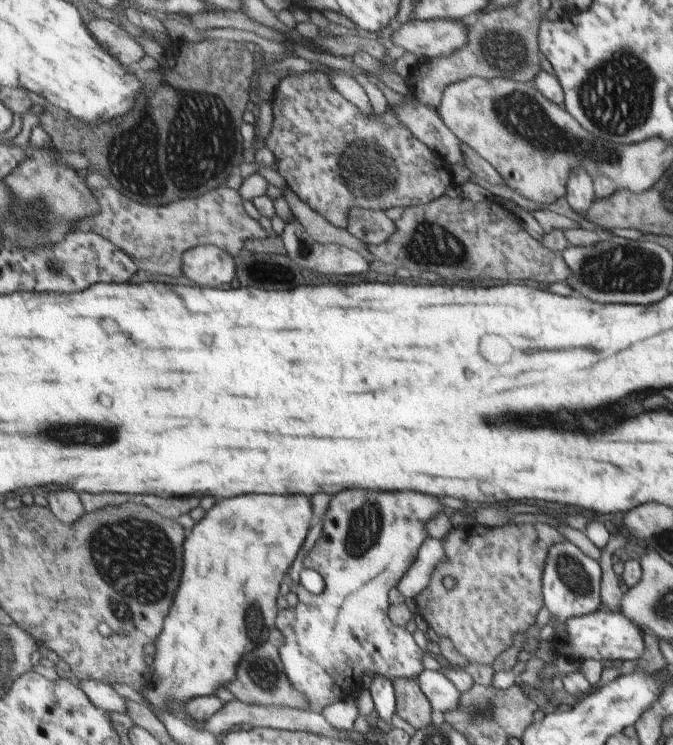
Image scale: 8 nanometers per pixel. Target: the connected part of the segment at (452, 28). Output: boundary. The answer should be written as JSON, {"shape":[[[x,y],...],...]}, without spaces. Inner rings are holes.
{"shape":[[[411,18],[396,27],[392,42],[417,58],[450,56],[467,45],[467,26],[463,20]]]}

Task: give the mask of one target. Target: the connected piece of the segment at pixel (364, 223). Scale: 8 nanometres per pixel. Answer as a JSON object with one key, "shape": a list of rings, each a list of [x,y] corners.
{"shape":[[[356,207],[348,212],[348,226],[345,230],[369,247],[384,244],[396,232],[396,226],[384,211]]]}

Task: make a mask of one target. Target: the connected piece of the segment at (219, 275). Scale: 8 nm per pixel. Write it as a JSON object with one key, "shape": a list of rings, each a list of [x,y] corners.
{"shape":[[[200,246],[187,253],[184,270],[200,286],[224,286],[236,280],[238,259],[218,246]]]}

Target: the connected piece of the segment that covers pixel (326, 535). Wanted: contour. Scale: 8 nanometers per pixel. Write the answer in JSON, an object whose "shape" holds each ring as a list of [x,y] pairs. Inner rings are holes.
{"shape":[[[348,490],[348,492],[340,492],[340,496],[332,496],[330,505],[323,518],[324,528],[322,535],[318,538],[316,544],[308,556],[304,559],[304,569],[312,569],[322,576],[324,579],[324,591],[320,594],[312,594],[308,592],[304,587],[300,586],[298,589],[298,604],[294,608],[288,610],[282,610],[277,621],[277,629],[284,635],[284,643],[278,645],[281,662],[284,666],[284,671],[288,681],[299,690],[301,694],[305,696],[311,702],[311,709],[316,712],[322,712],[322,710],[333,703],[338,702],[338,698],[346,696],[348,694],[353,697],[354,692],[358,691],[354,688],[354,684],[358,684],[358,678],[364,676],[364,672],[380,674],[386,676],[390,681],[400,677],[407,677],[417,679],[420,674],[425,670],[422,659],[424,651],[418,647],[418,644],[414,642],[413,634],[410,634],[405,627],[394,624],[390,618],[390,602],[388,599],[388,593],[392,588],[397,587],[399,581],[404,577],[404,574],[414,565],[418,552],[422,546],[424,540],[428,537],[427,523],[435,515],[439,515],[444,508],[440,506],[440,502],[432,496],[424,496],[424,494],[418,494],[418,492],[392,492],[392,494],[382,494],[382,492],[366,492],[366,490]]]}

